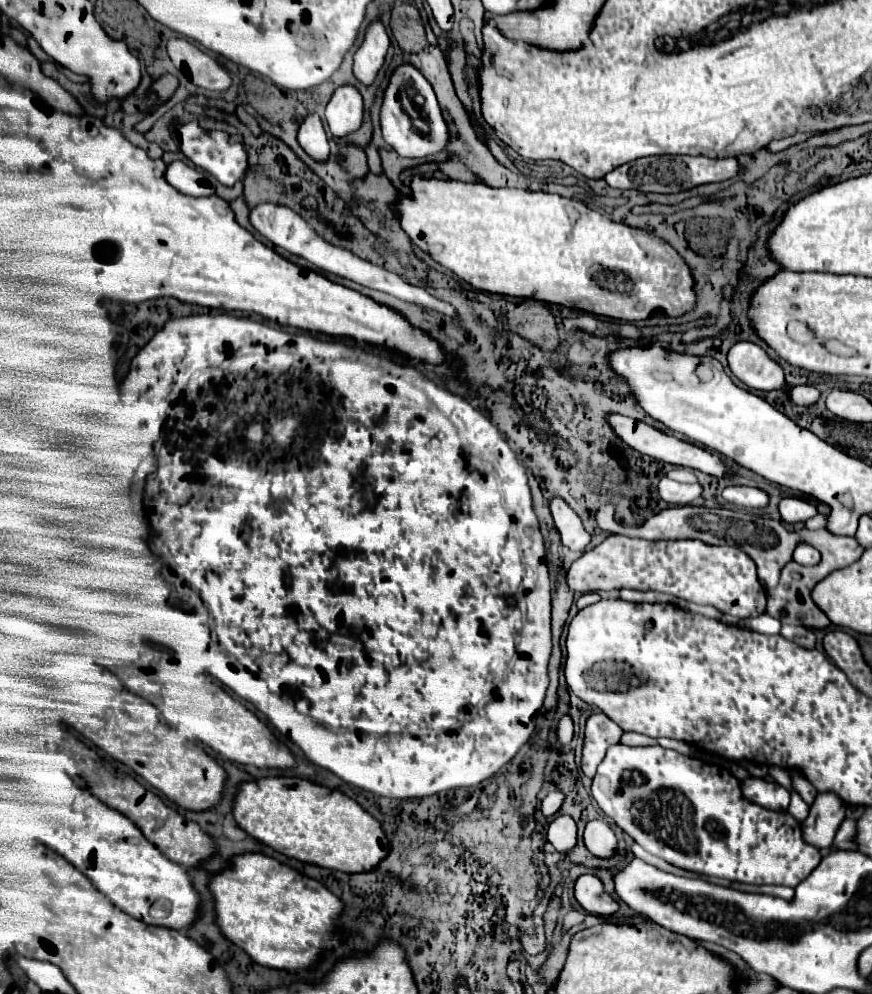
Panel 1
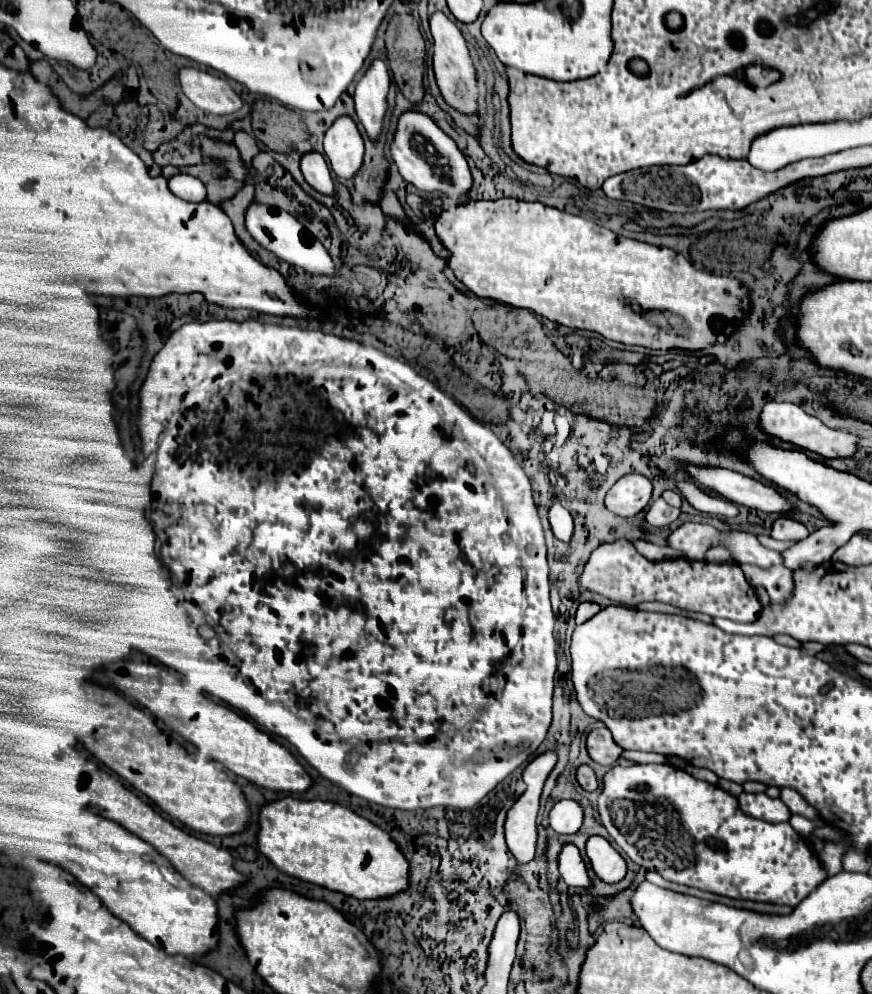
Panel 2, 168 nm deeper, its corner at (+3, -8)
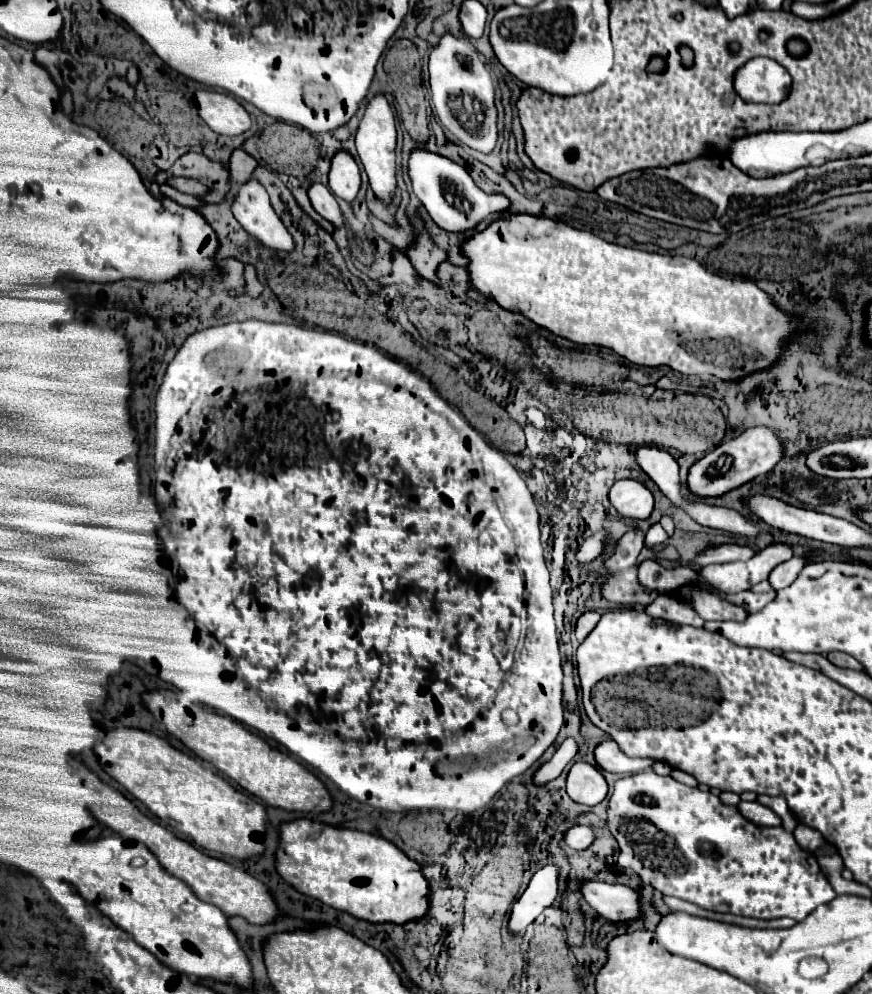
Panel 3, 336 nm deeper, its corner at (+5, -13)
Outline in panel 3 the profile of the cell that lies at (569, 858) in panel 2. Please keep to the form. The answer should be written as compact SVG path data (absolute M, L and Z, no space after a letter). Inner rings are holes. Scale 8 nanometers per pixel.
M585 882L583 896L601 916L611 922L629 922L643 916L639 892L625 884Z

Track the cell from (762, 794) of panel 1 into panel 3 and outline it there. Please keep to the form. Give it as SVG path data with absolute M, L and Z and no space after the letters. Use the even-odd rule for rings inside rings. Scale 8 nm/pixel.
M741 802L737 808L753 824L759 824L759 826L779 826L781 824L781 818L773 810L769 810L767 806L763 806L759 802Z

